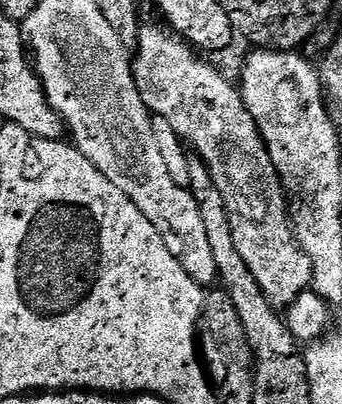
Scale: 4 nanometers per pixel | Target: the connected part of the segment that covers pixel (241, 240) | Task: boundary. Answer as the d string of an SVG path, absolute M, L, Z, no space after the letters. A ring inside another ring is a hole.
M159 25L143 29L159 35L157 43L145 43L138 48L153 49L159 57L159 69L153 77L135 78L142 103L154 116L168 120L184 144L206 163L214 185L225 199L235 249L271 304L279 309L288 307L312 286L312 260L295 239L286 190L263 137L253 133L259 129L244 105L243 96L235 97L240 90L235 85L227 87L223 83L227 75L222 70L215 75L214 64L207 69L208 60L203 65L197 63L199 55L195 51L187 53L192 46L181 37Z

